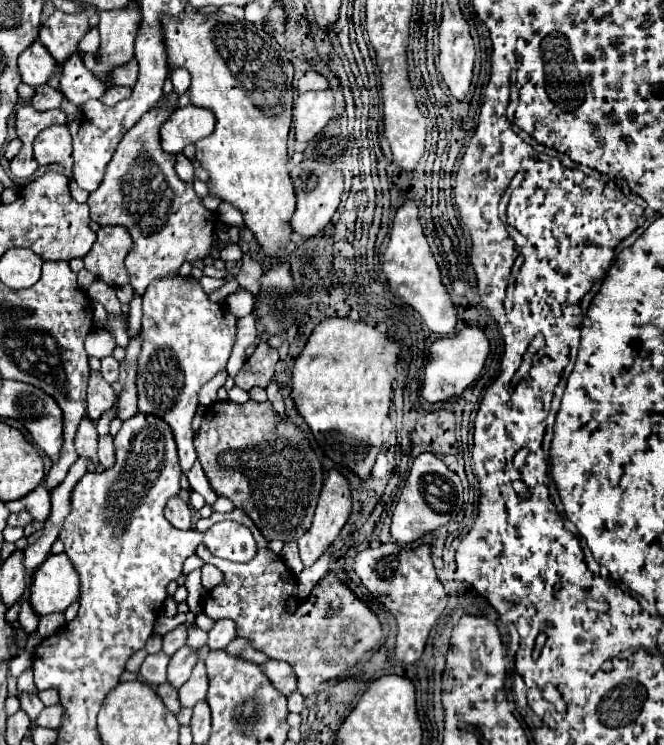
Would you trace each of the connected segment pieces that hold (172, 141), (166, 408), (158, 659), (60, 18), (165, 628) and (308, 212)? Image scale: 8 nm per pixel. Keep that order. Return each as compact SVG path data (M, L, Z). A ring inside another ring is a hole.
M185 105L177 109L161 127L161 147L167 153L181 153L189 143L213 133L217 119L213 111L197 105Z
M187 275L155 279L143 295L143 349L139 355L137 391L139 411L163 417L175 431L179 463L187 475L197 455L193 447L193 415L199 405L199 389L225 369L235 345L237 317L221 303L209 301L201 283Z
M163 651L155 655L147 655L147 659L141 665L139 679L149 685L161 685L167 681L167 665L169 665L169 657L163 655Z
M55 11L41 27L39 39L57 63L65 63L79 49L79 41L89 33L87 13L61 13Z
M187 612L185 614L177 614L175 617L169 618L159 615L154 623L153 633L159 636L164 636L169 631L186 622L195 623L197 614Z
M303 159L299 165L295 165L295 169L291 171L291 177L297 193L297 209L291 217L291 227L295 229L295 233L301 233L303 237L313 237L331 221L339 205L339 199L343 193L343 173L325 163Z

